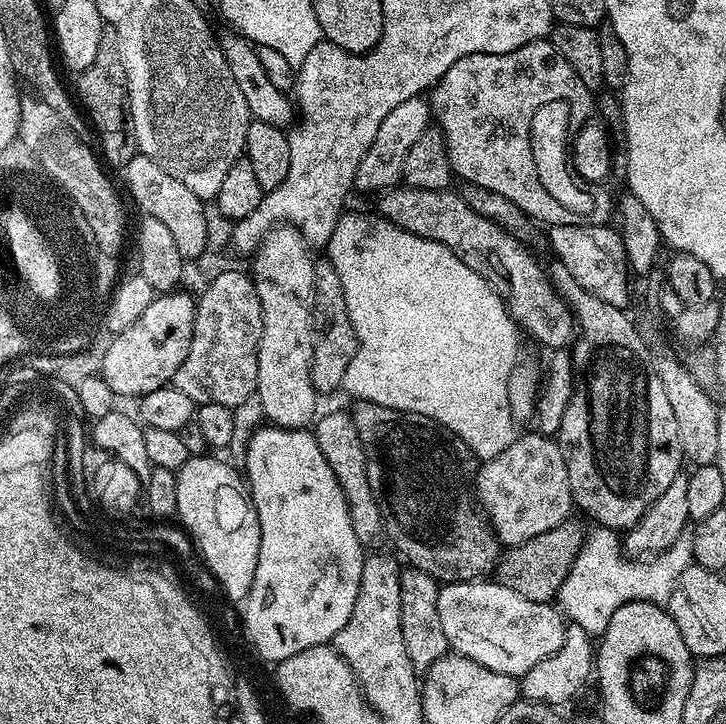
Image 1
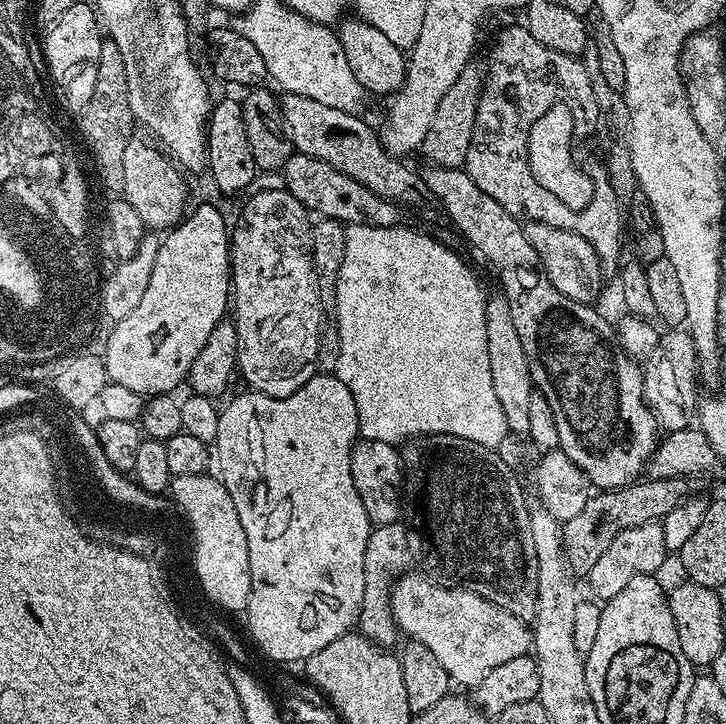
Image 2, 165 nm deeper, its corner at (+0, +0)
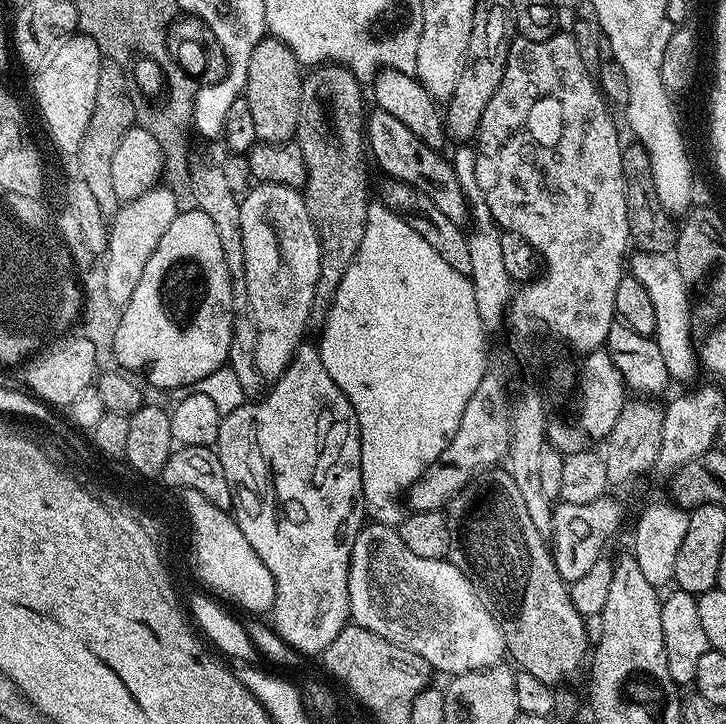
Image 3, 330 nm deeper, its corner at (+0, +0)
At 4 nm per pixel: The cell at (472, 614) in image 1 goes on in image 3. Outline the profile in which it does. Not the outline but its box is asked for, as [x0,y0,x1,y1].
[348,523,506,676]

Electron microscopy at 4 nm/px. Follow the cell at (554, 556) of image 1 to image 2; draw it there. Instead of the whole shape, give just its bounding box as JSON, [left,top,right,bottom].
[560,476,689,578]

